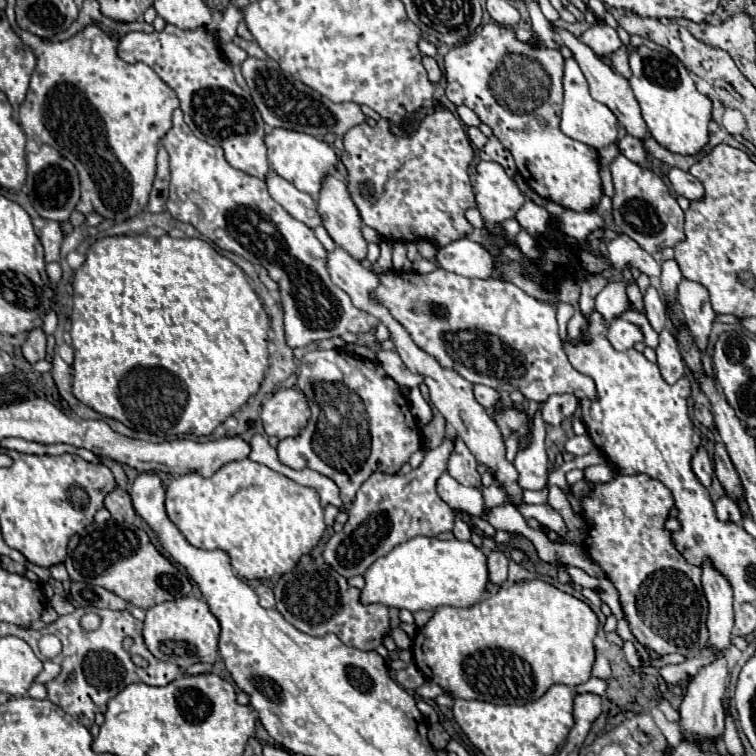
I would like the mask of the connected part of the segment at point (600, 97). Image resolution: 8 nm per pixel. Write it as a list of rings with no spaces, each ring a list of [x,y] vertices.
[[[556,30],[556,32],[562,36],[564,44],[574,52],[576,62],[580,64],[580,68],[582,68],[588,84],[590,84],[590,94],[592,94],[592,98],[598,100],[598,102],[602,102],[602,104],[606,104],[606,106],[614,112],[614,116],[618,118],[620,126],[624,126],[624,130],[626,130],[630,136],[634,136],[634,138],[638,138],[638,140],[644,140],[644,138],[648,136],[648,128],[646,128],[646,124],[642,124],[642,114],[640,114],[638,102],[634,100],[634,94],[630,92],[630,86],[626,84],[626,78],[624,78],[622,74],[616,74],[608,64],[604,64],[598,56],[594,56],[594,52],[590,52],[590,48],[586,48],[574,34],[570,34],[570,32],[566,32],[566,30]]]

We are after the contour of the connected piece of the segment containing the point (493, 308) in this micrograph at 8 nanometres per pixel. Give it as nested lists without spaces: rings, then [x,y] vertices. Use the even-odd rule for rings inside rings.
[[[438,268],[432,274],[418,272],[386,272],[380,274],[380,284],[370,292],[370,298],[384,306],[396,322],[400,322],[414,344],[434,356],[440,366],[458,372],[472,384],[484,384],[498,392],[520,390],[528,400],[544,402],[552,394],[574,394],[576,398],[594,396],[594,382],[572,368],[558,336],[556,310],[548,304],[526,296],[512,282],[498,278],[464,278]]]

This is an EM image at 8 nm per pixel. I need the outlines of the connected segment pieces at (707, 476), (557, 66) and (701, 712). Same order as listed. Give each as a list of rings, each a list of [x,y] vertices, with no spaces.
[[[704,448],[698,450],[698,454],[692,458],[692,468],[694,468],[694,474],[698,476],[698,480],[710,488],[712,484],[712,474],[714,474],[714,468],[712,468],[712,462],[708,460],[708,452]]]
[[[496,22],[484,24],[476,36],[460,46],[454,46],[444,56],[446,66],[446,96],[456,106],[464,104],[478,114],[478,118],[492,128],[500,144],[514,156],[516,168],[526,180],[526,184],[542,198],[560,204],[562,208],[586,212],[600,204],[602,180],[600,180],[600,160],[598,152],[578,140],[572,140],[560,130],[560,110],[562,110],[562,76],[564,58],[558,48],[538,48],[530,42],[520,42],[512,28],[500,26]]]
[[[718,656],[714,662],[700,668],[700,672],[688,682],[686,696],[680,706],[680,730],[684,738],[702,742],[716,740],[724,732],[724,696],[726,696],[726,678],[728,678],[728,662],[726,656]]]

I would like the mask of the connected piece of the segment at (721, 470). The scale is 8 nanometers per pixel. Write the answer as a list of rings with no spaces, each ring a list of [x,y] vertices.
[[[716,444],[716,454],[714,454],[714,466],[716,466],[716,476],[722,484],[722,488],[726,490],[726,494],[738,504],[742,516],[750,516],[750,510],[746,506],[746,500],[744,500],[744,490],[742,490],[742,484],[740,484],[740,478],[738,478],[738,472],[734,470],[732,466],[732,460],[726,452],[726,448],[722,444]]]

